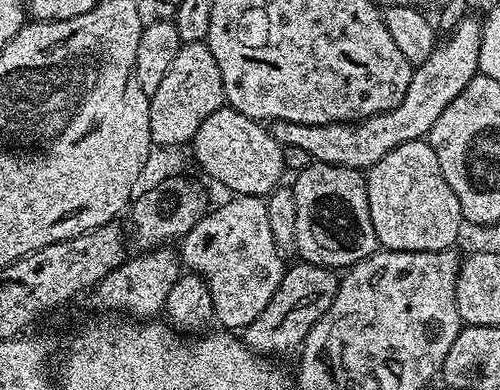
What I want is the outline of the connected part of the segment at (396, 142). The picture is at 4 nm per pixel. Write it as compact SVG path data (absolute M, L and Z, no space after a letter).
M478 17L462 18L444 37L447 39L444 42L442 39L434 52L412 69L411 83L397 108L382 110L357 122L297 124L276 118L269 126L273 140L277 140L282 147L302 148L317 162L348 166L364 172L370 170L382 158L389 156L393 148L426 139L430 135L433 124L437 124L437 116L441 116L441 112L445 112L445 108L461 96L461 92L479 73L482 35L483 24Z

